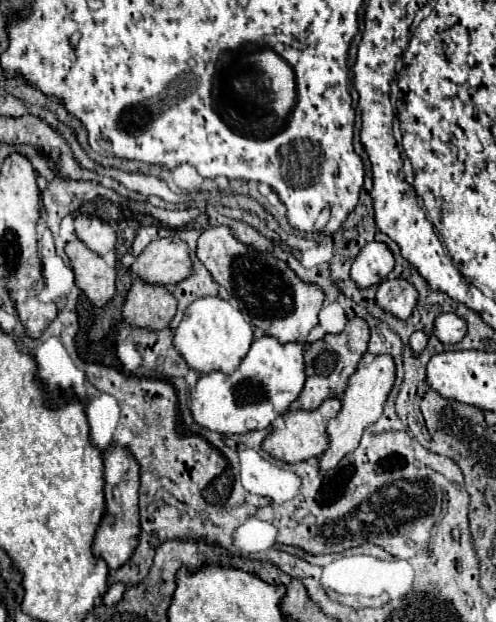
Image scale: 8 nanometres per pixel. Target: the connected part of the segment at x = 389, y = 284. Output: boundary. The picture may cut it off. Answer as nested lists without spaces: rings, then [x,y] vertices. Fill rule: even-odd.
[[[385,279],[377,291],[377,303],[399,319],[411,317],[417,299],[417,289],[405,279]]]

